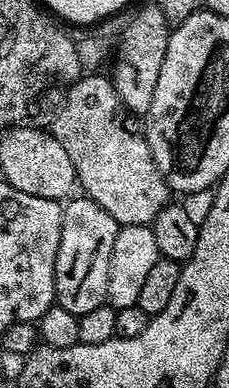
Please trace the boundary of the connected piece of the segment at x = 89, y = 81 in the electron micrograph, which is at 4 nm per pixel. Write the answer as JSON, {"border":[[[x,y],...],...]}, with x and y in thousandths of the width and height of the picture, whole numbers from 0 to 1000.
{"border":[[[384,186],[341,204],[323,219],[297,229],[297,247],[279,255],[275,273],[253,286],[253,299],[223,307],[218,343],[288,381],[288,394],[332,436],[332,454],[345,477],[367,479],[362,497],[389,510],[406,510],[524,582],[642,582],[707,546],[707,536],[738,528],[742,492],[734,472],[716,466],[699,448],[690,423],[646,379],[646,358],[624,343],[590,345],[568,327],[541,325],[524,304],[507,304],[507,291],[533,284],[520,247],[493,214],[450,201],[437,186]]]}

